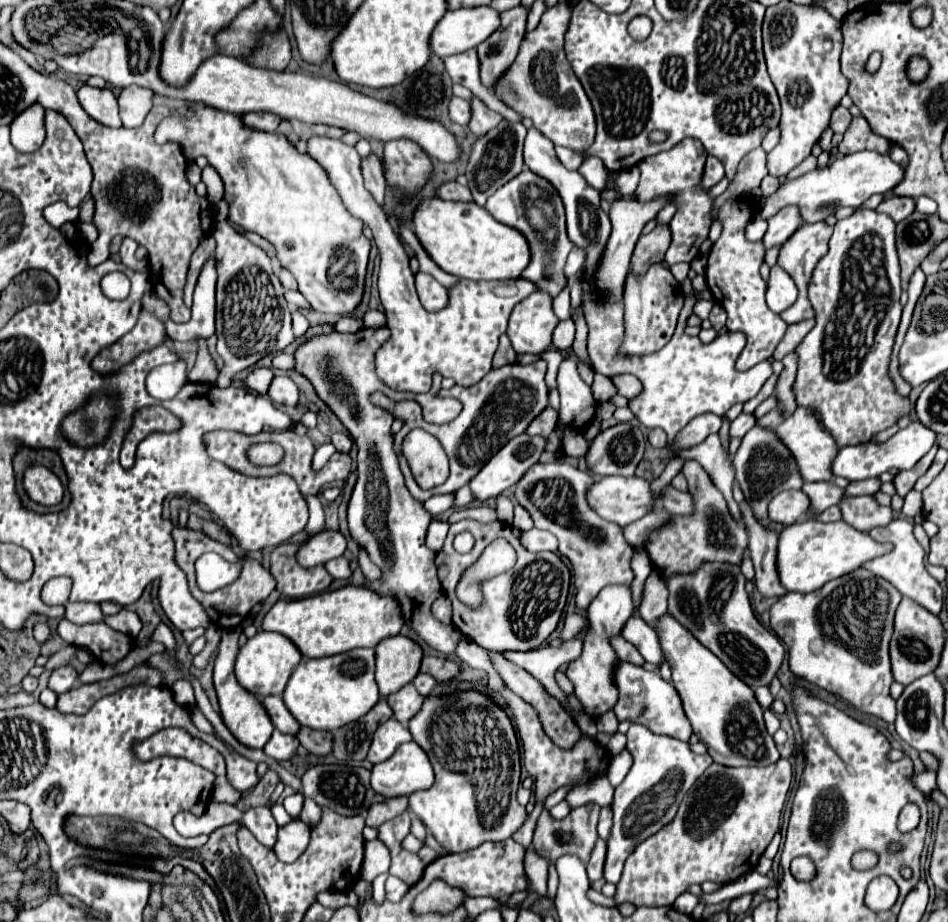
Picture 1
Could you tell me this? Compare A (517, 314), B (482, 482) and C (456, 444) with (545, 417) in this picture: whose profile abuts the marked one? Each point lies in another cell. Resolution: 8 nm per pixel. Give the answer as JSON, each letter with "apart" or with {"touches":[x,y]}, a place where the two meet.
{"A":"apart","B":{"touches":[535,435]},"C":{"touches":[535,416]}}

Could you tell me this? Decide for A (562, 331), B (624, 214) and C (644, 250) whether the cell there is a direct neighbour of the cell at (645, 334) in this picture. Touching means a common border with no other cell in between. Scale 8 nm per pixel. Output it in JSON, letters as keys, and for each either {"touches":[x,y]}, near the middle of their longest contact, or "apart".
{"A":"apart","B":{"touches":[623,283]},"C":{"touches":[647,268]}}

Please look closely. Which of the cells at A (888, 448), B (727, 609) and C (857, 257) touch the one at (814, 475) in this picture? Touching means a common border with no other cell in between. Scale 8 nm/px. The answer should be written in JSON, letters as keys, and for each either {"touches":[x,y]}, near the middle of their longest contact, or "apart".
{"A":{"touches":[831,462]},"B":"apart","C":{"touches":[821,424]}}

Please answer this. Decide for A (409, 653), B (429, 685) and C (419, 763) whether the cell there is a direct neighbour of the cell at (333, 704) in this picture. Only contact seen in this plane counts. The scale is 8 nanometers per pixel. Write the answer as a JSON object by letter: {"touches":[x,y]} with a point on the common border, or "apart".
{"A":{"touches":[374,675]},"B":"apart","C":"apart"}

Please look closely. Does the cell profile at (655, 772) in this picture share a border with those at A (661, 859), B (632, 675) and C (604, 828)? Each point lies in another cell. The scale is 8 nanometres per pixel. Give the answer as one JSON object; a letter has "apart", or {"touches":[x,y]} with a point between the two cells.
{"A":{"touches":[664,825]},"B":{"touches":[661,733]},"C":{"touches":[612,824]}}

